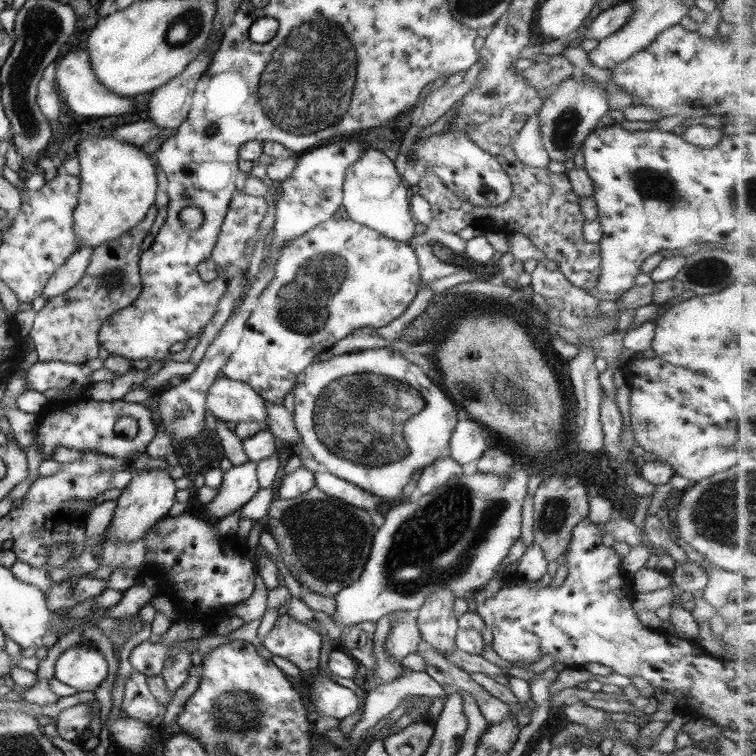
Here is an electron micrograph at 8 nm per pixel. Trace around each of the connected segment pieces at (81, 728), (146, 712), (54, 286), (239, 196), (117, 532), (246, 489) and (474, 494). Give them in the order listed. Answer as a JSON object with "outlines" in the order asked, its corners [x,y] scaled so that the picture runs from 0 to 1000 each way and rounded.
{"outlines":[[[[110,930],[81,939],[70,954],[78,975],[89,981],[104,975],[118,960],[120,942],[120,937]]],[[[173,888],[163,902],[160,943],[168,950],[190,956],[205,956],[213,943],[210,929],[197,915],[193,894],[187,889]]],[[[104,328],[98,336],[94,336],[86,344],[86,348],[78,352],[63,369],[54,392],[60,397],[65,397],[65,394],[78,392],[91,381],[97,381],[104,373],[104,369],[110,366],[120,337],[123,337],[122,328]]],[[[317,251],[311,253],[310,258],[303,266],[300,280],[296,283],[295,294],[291,299],[290,311],[284,327],[278,337],[278,344],[282,345],[288,356],[288,368],[298,372],[308,369],[313,361],[319,361],[321,356],[328,354],[327,339],[321,336],[329,316],[337,312],[341,307],[341,299],[351,280],[353,278],[353,269],[347,261],[335,259],[329,257],[320,257]]],[[[213,620],[187,622],[181,630],[177,630],[153,659],[152,676],[144,693],[148,713],[160,720],[177,716],[187,712],[205,690],[222,681],[226,668],[231,664],[233,648],[229,640],[231,640],[229,634]]],[[[325,612],[307,616],[294,627],[288,652],[266,673],[284,687],[295,687],[320,671],[328,663],[339,647],[339,616],[340,612]]],[[[679,612],[665,627],[634,623],[620,628],[607,626],[552,663],[537,663],[512,675],[507,692],[493,705],[489,731],[476,763],[440,788],[444,796],[443,812],[438,815],[442,825],[454,831],[480,821],[496,824],[521,807],[552,808],[566,788],[587,778],[595,780],[601,791],[636,780],[671,735],[673,722],[688,710],[697,634],[697,626],[684,612]]]]}

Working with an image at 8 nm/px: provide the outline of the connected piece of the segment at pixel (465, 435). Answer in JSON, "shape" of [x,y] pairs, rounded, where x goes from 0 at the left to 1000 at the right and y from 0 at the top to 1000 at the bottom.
{"shape":[[[616,553],[604,557],[597,570],[593,603],[612,616],[631,608],[646,591],[636,562],[627,560],[623,553]]]}

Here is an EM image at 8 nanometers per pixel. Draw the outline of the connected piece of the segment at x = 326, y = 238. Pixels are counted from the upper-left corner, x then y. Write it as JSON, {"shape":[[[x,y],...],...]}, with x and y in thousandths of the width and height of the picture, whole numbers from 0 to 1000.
{"shape":[[[435,288],[374,324],[361,360],[361,369],[324,425],[313,460],[291,491],[291,497],[327,508],[348,529],[361,534],[373,534],[374,525],[389,512],[392,499],[414,480],[418,468],[437,462],[444,450],[456,447],[470,434],[504,434],[533,415],[553,388],[556,372],[552,344],[541,323],[509,315],[463,290]]]}

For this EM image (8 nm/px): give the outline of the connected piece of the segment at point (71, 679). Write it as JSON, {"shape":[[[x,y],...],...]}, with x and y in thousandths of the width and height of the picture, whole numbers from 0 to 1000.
{"shape":[[[103,856],[83,861],[71,878],[71,897],[99,910],[101,915],[123,915],[142,897],[142,877],[126,856]]]}

